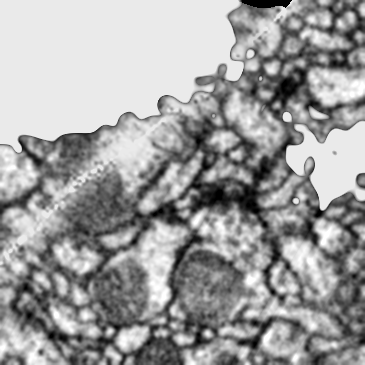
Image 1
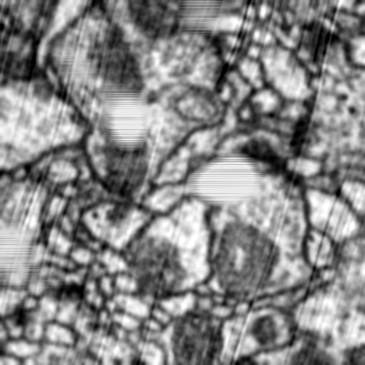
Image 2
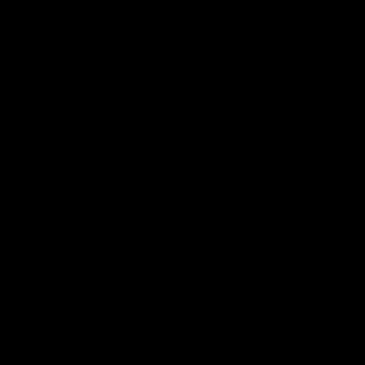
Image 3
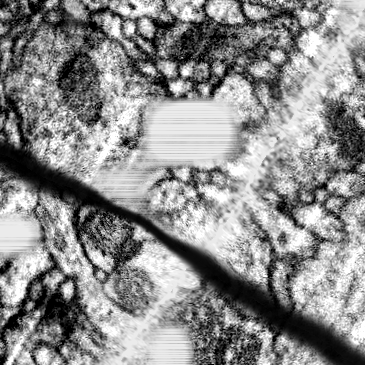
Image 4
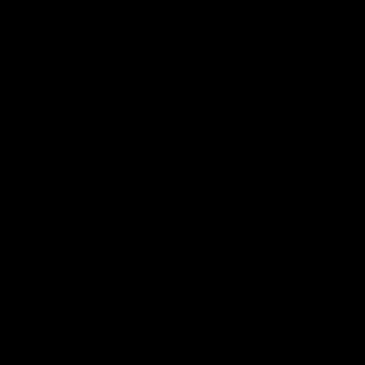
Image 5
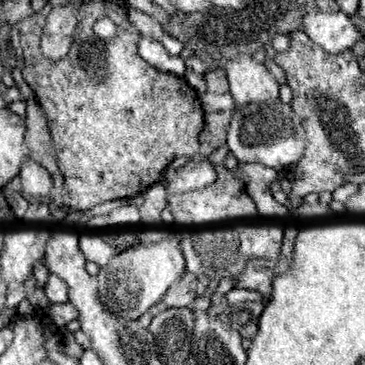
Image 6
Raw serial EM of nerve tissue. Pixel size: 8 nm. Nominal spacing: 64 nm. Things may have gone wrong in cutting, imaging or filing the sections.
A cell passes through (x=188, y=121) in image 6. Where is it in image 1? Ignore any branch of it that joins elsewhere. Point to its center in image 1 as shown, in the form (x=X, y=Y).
(x=90, y=140)

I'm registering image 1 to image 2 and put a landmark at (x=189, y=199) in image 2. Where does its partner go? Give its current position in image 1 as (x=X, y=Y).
(x=153, y=228)

